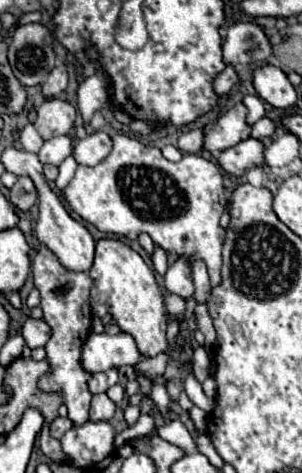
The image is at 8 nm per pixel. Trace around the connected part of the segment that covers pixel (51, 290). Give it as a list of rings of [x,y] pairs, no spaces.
[[[48,247],[38,249],[32,261],[32,275],[36,279],[36,289],[40,291],[40,307],[44,311],[44,321],[52,329],[52,337],[46,343],[48,363],[52,369],[38,381],[38,387],[46,393],[48,391],[60,393],[64,399],[64,405],[68,407],[68,417],[74,421],[74,425],[82,425],[88,421],[88,409],[90,409],[90,399],[92,399],[88,391],[90,373],[86,373],[80,363],[82,345],[88,339],[90,329],[92,329],[90,275],[66,271],[66,267],[58,263],[58,257]]]

